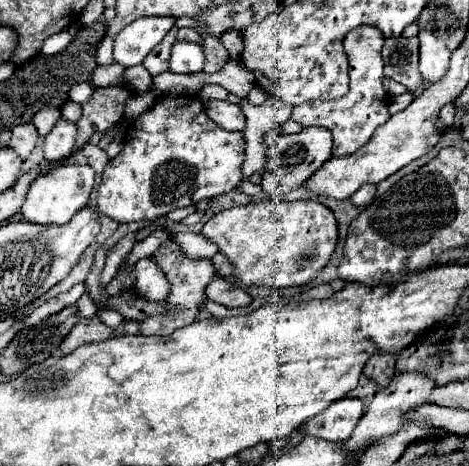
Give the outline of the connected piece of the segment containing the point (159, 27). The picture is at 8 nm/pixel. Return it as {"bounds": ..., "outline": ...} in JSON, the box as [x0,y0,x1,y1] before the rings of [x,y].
{"bounds":[113,18,175,66],"outline":[[[139,18],[115,36],[113,56],[123,66],[137,66],[165,38],[175,18]]]}

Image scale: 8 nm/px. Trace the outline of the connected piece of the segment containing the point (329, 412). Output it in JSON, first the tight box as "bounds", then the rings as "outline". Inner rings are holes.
{"bounds":[303,398,363,442],"outline":[[[341,398],[339,402],[333,402],[327,410],[323,410],[323,414],[309,418],[303,424],[303,430],[309,436],[317,436],[329,442],[345,442],[361,416],[363,402],[359,398]]]}

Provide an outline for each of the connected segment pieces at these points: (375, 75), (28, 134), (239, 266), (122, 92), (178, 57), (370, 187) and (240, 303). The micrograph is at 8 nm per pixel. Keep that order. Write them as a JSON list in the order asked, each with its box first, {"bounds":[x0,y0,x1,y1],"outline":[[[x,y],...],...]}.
[{"bounds":[291,26,389,154],"outline":[[[361,26],[351,30],[345,40],[343,48],[349,58],[349,78],[351,86],[349,92],[339,100],[315,100],[315,102],[303,102],[293,108],[291,120],[295,120],[301,126],[323,126],[333,132],[333,154],[353,154],[359,150],[373,132],[385,124],[389,114],[389,94],[383,88],[383,60],[381,60],[381,46],[383,46],[383,34],[375,30],[375,26]]]},{"bounds":[9,122,39,160],"outline":[[[27,122],[27,124],[15,126],[11,132],[13,132],[13,138],[11,138],[9,146],[25,160],[33,152],[33,148],[35,148],[35,144],[39,140],[37,128],[33,126],[33,122]]]},{"bounds":[201,202,337,288],"outline":[[[257,202],[239,208],[229,208],[215,214],[201,232],[207,240],[215,242],[219,252],[229,258],[233,264],[233,274],[245,286],[273,286],[273,288],[287,288],[287,286],[305,286],[315,280],[325,266],[329,264],[335,246],[337,246],[337,222],[333,212],[319,204],[319,202]]]},{"bounds":[77,86,131,148],"outline":[[[125,86],[97,88],[95,96],[83,104],[83,116],[77,122],[77,148],[83,148],[83,144],[91,138],[93,132],[105,132],[115,122],[119,122],[127,98],[131,98],[131,90],[127,90]]]},{"bounds":[169,42,203,74],"outline":[[[175,42],[169,58],[169,70],[175,74],[191,74],[203,70],[203,48],[191,42]]]},{"bounds":[349,184,375,210],"outline":[[[363,184],[349,200],[353,202],[353,206],[357,206],[359,210],[365,210],[365,206],[369,206],[375,198],[375,184]]]},{"bounds":[205,276,253,308],"outline":[[[215,276],[209,282],[205,294],[207,294],[207,300],[213,300],[213,302],[223,304],[227,308],[245,308],[253,302],[253,298],[245,290],[233,286],[231,282],[227,282],[221,276]]]}]

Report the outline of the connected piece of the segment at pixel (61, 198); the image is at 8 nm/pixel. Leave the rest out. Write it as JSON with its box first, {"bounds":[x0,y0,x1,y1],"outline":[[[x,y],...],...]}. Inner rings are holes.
{"bounds":[21,164,95,224],"outline":[[[59,164],[35,178],[25,196],[21,214],[25,222],[33,224],[65,224],[89,202],[95,184],[95,170],[85,164]]]}

